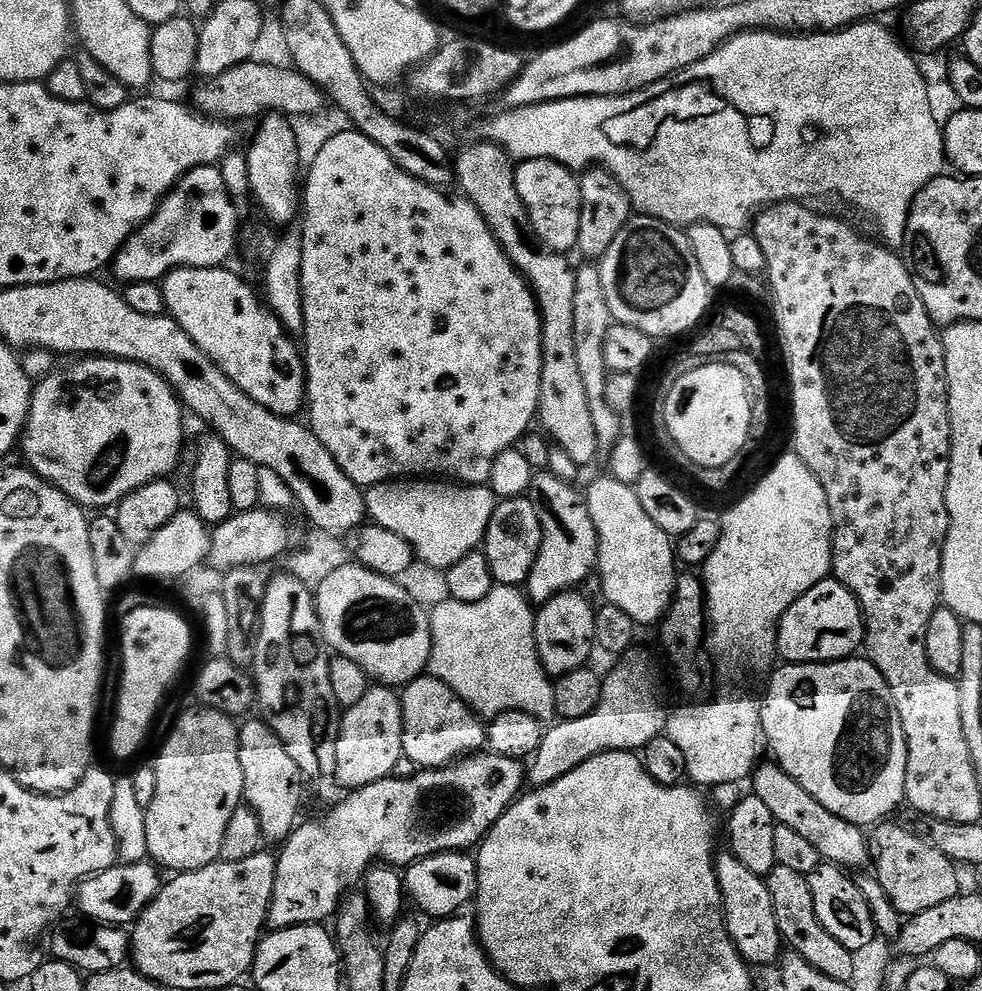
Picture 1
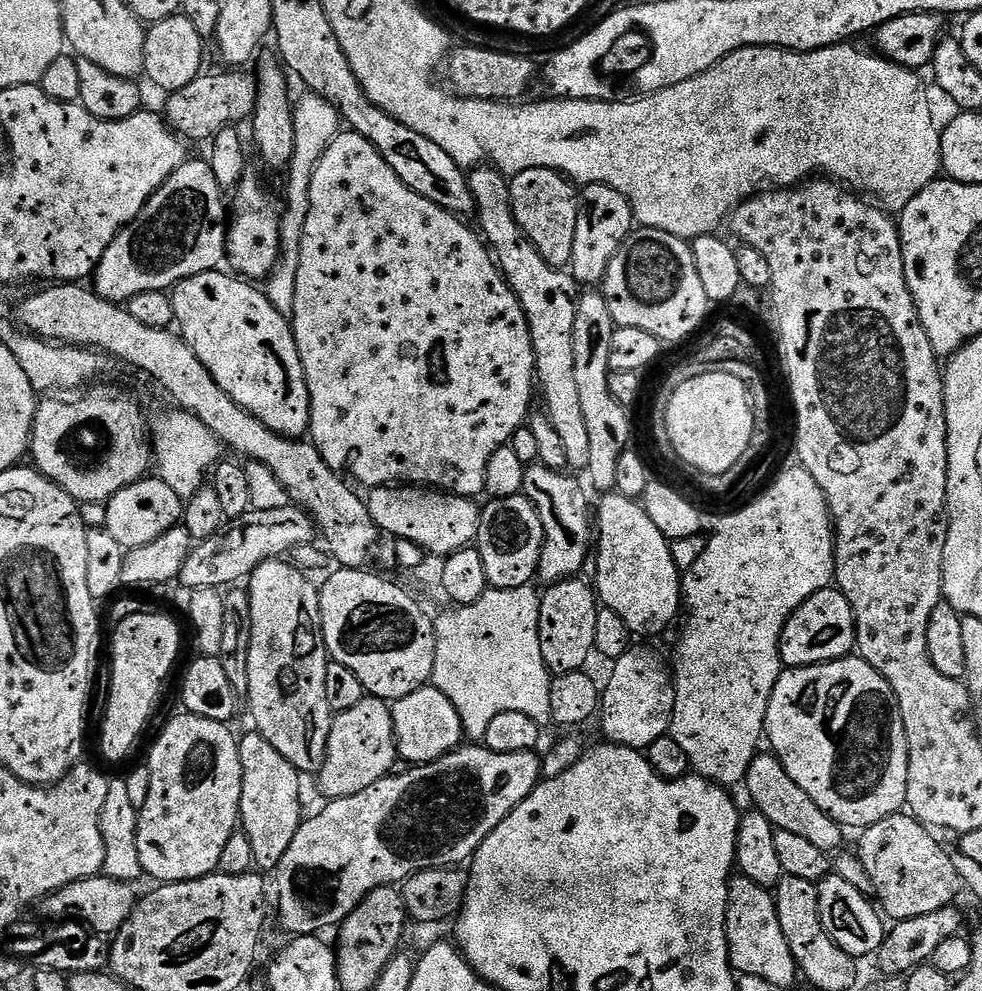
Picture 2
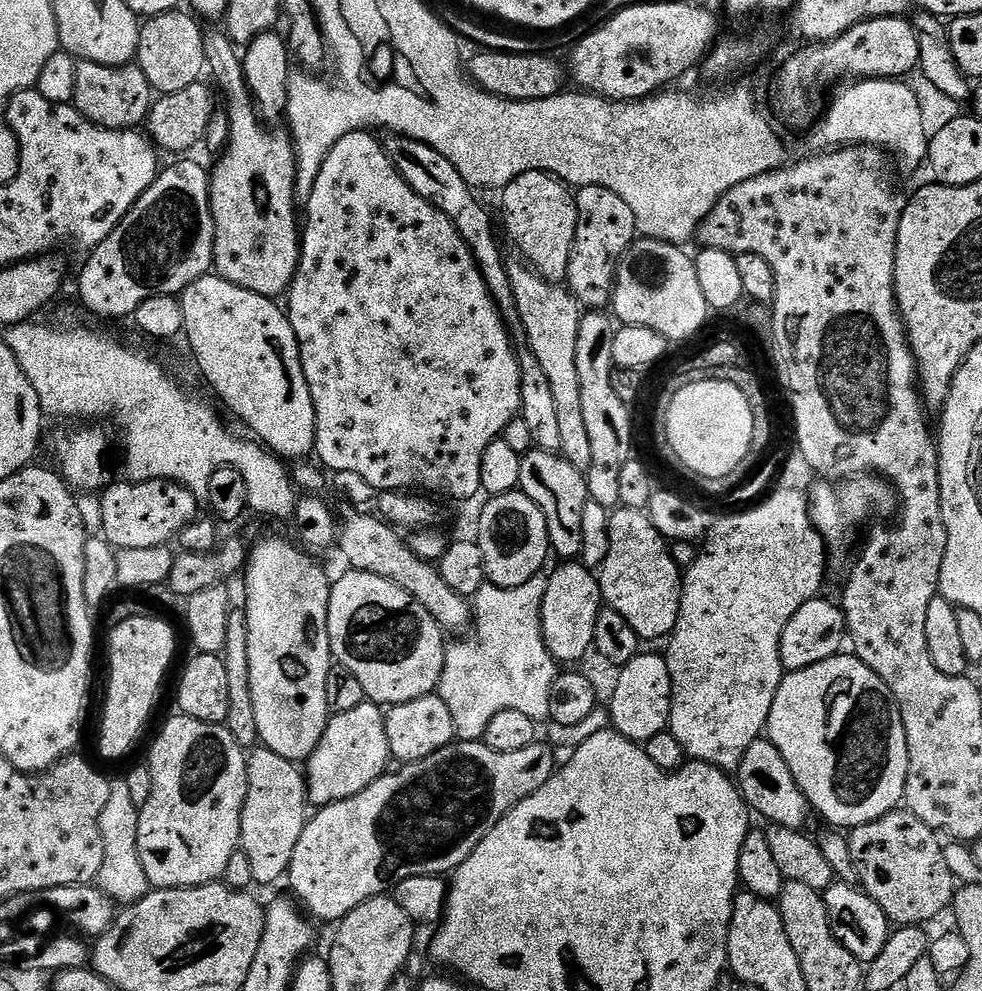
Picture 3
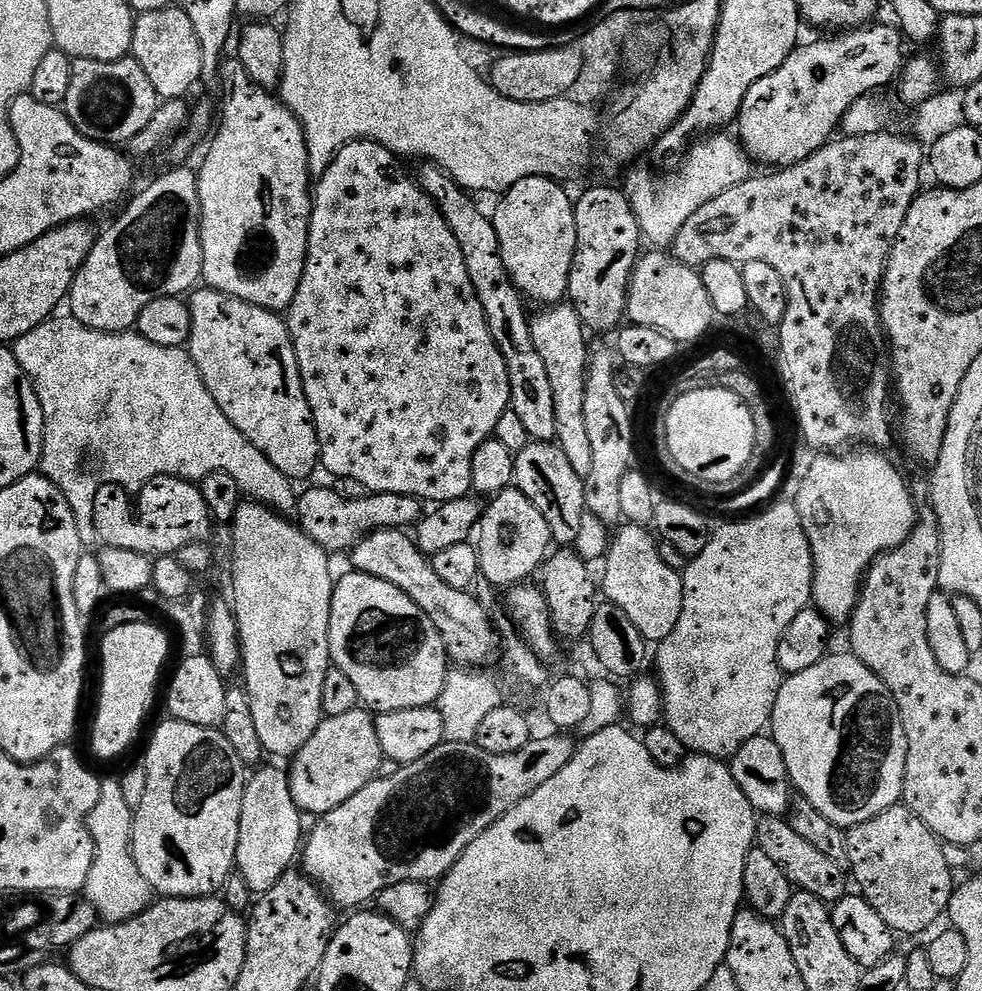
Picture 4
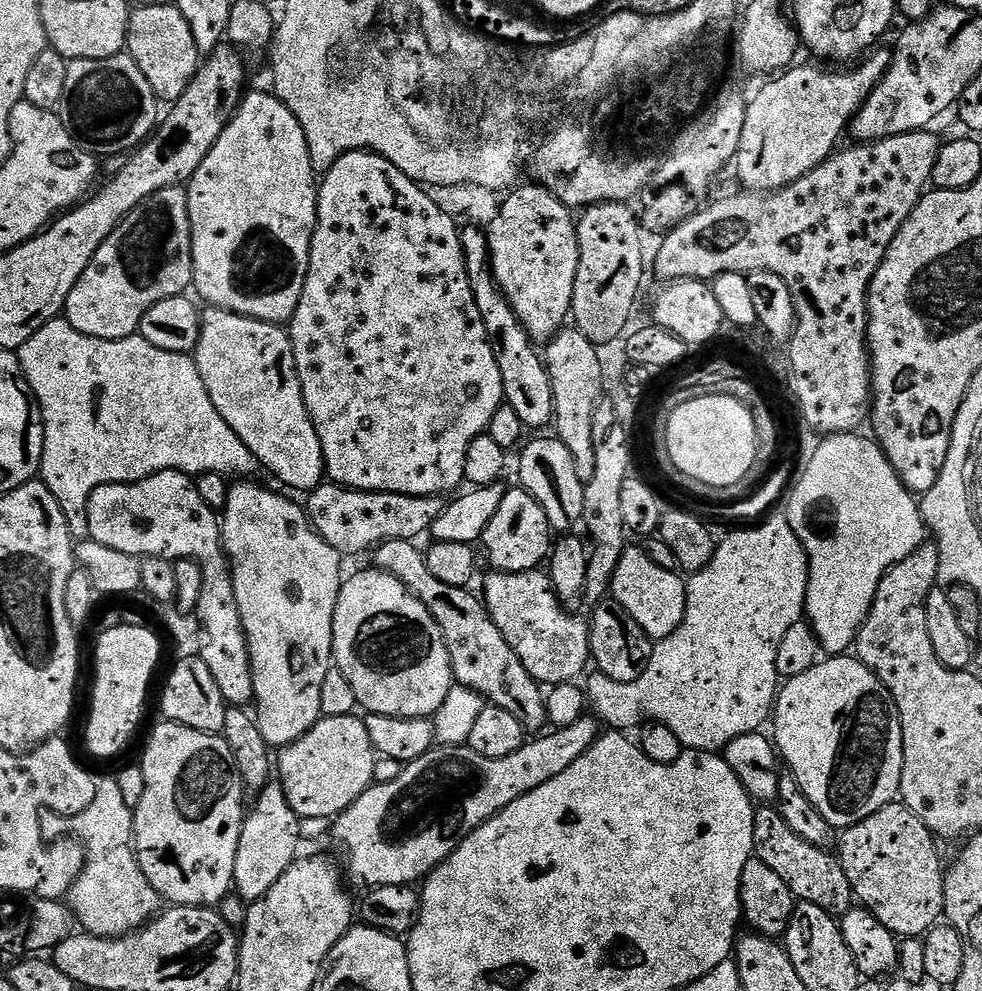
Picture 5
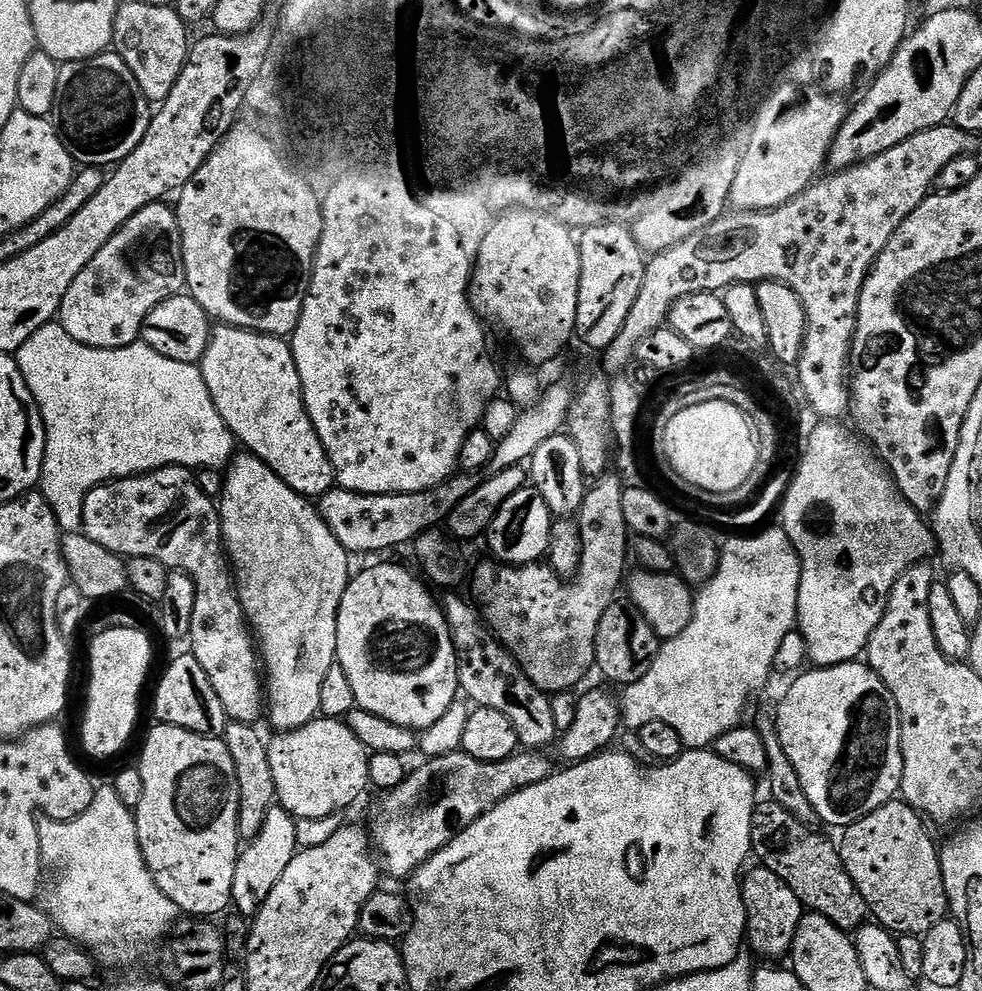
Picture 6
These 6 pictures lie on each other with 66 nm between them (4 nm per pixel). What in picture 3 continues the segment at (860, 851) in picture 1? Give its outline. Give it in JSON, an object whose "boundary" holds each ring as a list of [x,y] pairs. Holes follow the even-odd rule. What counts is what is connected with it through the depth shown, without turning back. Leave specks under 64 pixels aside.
{"boundary":[[[761,738],[756,740],[742,754],[742,762],[734,773],[737,788],[744,795],[744,800],[748,803],[749,809],[760,816],[768,819],[769,825],[777,824],[787,828],[803,829],[804,823],[808,820],[810,805],[804,792],[794,782],[794,774],[790,774],[790,766],[786,766],[786,758],[778,754],[778,746],[774,746],[771,740]]]}

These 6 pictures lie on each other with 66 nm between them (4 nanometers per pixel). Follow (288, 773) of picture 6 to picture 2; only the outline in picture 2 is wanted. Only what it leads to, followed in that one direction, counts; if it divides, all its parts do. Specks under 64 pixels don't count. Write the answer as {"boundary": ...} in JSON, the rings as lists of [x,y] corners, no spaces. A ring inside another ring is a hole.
{"boundary":[[[365,695],[358,706],[335,713],[330,742],[326,746],[326,758],[318,773],[320,788],[328,800],[353,796],[387,776],[396,758],[394,722],[389,701]]]}

